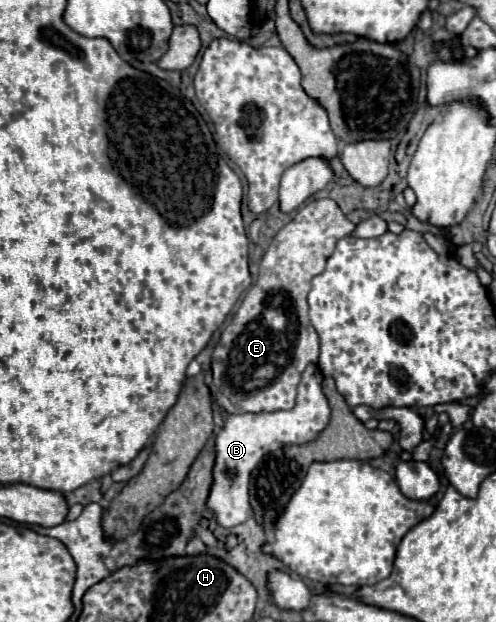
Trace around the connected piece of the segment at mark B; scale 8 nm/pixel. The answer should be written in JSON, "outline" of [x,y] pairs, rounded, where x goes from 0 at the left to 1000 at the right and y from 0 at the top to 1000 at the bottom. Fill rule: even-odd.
{"outline":[[[621,587],[601,619],[597,654],[585,661],[460,667],[448,693],[440,696],[431,709],[435,735],[431,735],[431,751],[427,751],[427,780],[423,780],[419,805],[415,805],[419,818],[435,828],[435,838],[444,847],[452,850],[476,847],[508,828],[508,818],[500,809],[500,770],[504,770],[508,754],[524,744],[532,732],[556,722],[569,722],[573,715],[625,712],[661,686],[665,654],[649,629],[649,609],[653,603],[641,593],[641,587]]]}

